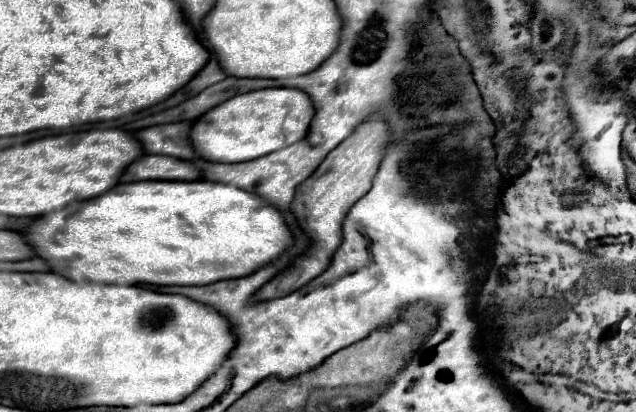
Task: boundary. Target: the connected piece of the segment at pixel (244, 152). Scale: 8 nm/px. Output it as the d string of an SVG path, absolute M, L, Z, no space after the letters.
M264 88L238 94L208 112L190 128L194 152L208 162L248 162L304 138L314 114L308 94L296 88Z

